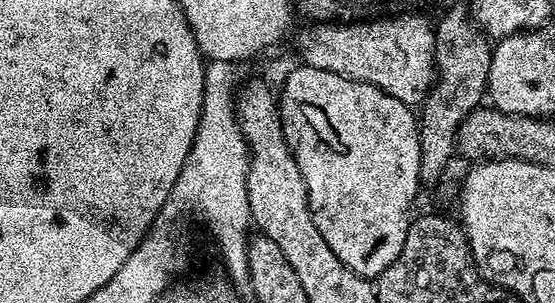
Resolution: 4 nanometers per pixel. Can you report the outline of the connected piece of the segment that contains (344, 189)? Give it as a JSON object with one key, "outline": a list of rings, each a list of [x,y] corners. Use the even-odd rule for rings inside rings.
{"outline":[[[296,65],[281,83],[278,95],[283,135],[305,180],[307,203],[317,232],[333,248],[333,256],[368,280],[378,279],[401,256],[413,221],[411,201],[421,191],[419,122],[412,107],[368,82],[356,82],[321,68]]]}

